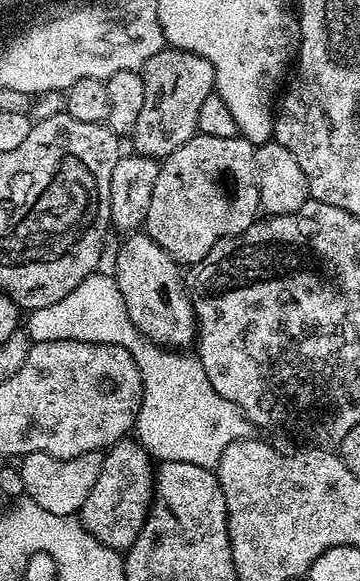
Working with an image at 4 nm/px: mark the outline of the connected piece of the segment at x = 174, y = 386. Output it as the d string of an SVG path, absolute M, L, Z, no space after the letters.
M96 271L89 274L84 281L77 283L77 287L73 287L73 291L69 291L69 295L65 295L65 299L60 299L58 303L49 303L49 307L30 310L25 317L27 336L32 342L84 341L98 345L125 347L133 355L143 380L143 402L133 430L139 444L150 453L152 458L160 462L184 461L214 470L218 466L225 447L229 447L234 441L251 437L247 432L252 425L251 422L243 425L246 415L233 403L229 403L229 399L221 399L221 395L213 391L213 383L209 383L209 375L205 375L205 367L201 367L198 356L191 354L190 357L190 352L172 351L162 345L157 345L147 340L136 329L129 319L125 299L121 299L121 291L117 287L114 276L110 272L103 272Z

